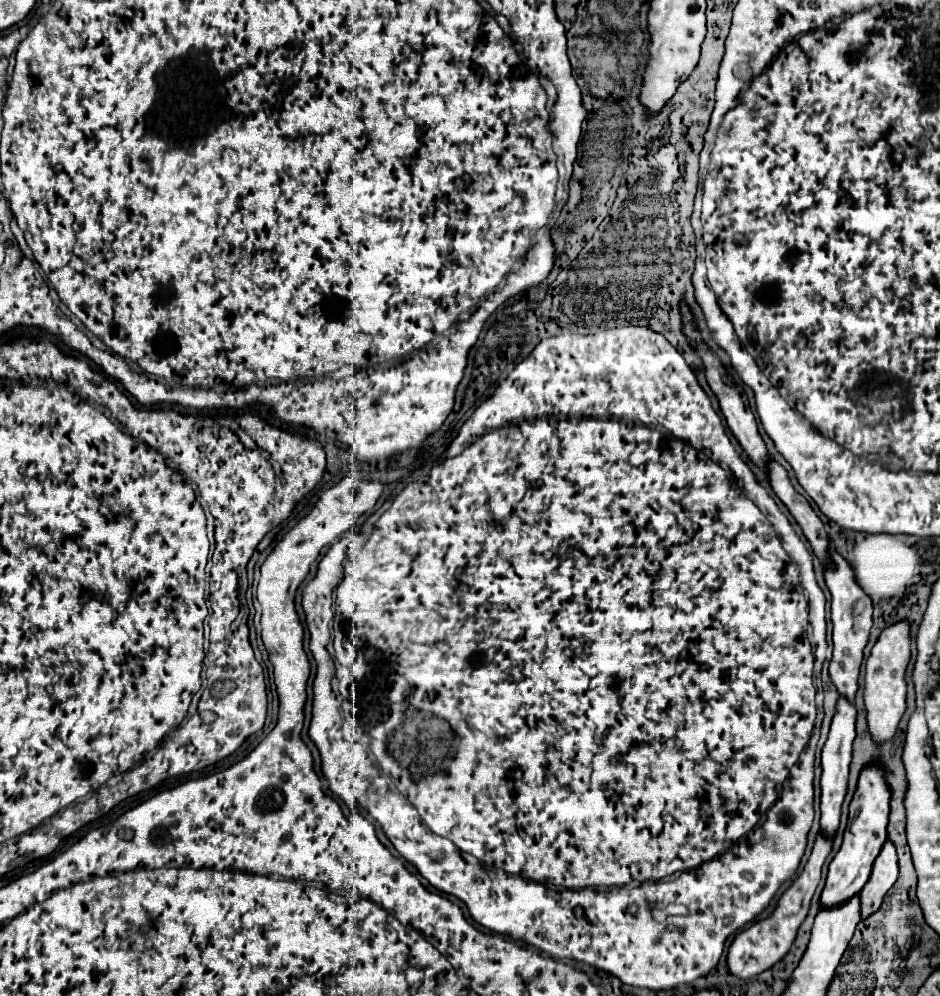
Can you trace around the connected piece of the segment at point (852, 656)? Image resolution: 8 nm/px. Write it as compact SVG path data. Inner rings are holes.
M831 544L831 560L835 562L835 570L825 572L825 582L827 582L827 588L833 598L831 600L831 620L833 620L833 644L835 644L833 658L829 664L829 676L831 676L831 682L837 686L839 694L843 698L847 698L849 702L855 702L855 696L859 690L859 670L861 670L861 662L863 662L863 648L867 646L869 632L871 632L871 600L869 600L869 596L865 596L865 592L861 592L861 588L857 588L857 582L853 580L853 570L835 552L833 544ZM859 602L865 606L861 612L855 610L855 606Z

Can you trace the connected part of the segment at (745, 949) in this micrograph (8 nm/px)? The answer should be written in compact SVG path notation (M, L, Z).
M817 836L817 842L809 856L809 862L805 864L803 872L797 876L793 886L783 892L783 896L777 902L775 912L769 918L755 922L753 926L749 926L747 930L743 930L735 936L735 940L729 946L729 954L727 954L727 966L733 976L737 976L741 980L751 980L757 974L775 966L789 952L789 948L795 940L797 928L803 924L803 920L809 912L809 902L811 902L811 896L815 894L815 888L821 880L821 868L823 868L825 858L829 856L829 852L831 852L831 840Z

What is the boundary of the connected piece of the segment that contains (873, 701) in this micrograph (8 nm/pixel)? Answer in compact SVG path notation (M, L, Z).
M899 620L881 632L865 666L867 722L869 722L869 732L877 742L885 742L895 734L897 724L905 712L905 700L907 700L905 674L909 660L911 660L911 624L909 620Z

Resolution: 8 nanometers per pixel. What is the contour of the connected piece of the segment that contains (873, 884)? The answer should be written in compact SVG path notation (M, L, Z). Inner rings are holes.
M891 840L883 844L881 854L877 856L873 864L873 872L869 882L861 890L861 918L871 916L879 910L883 896L887 890L897 882L899 878L899 862L897 862L897 850Z

